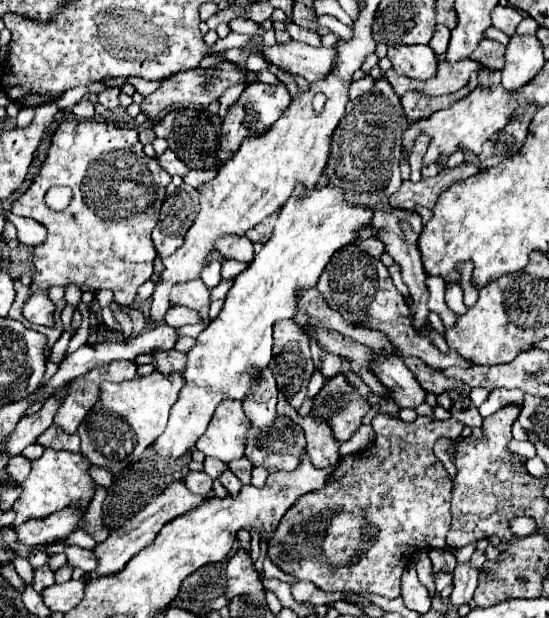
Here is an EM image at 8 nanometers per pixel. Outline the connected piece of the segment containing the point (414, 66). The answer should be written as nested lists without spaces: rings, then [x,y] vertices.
[[[390,45],[388,59],[398,75],[412,79],[430,79],[436,75],[436,55],[428,45]]]

